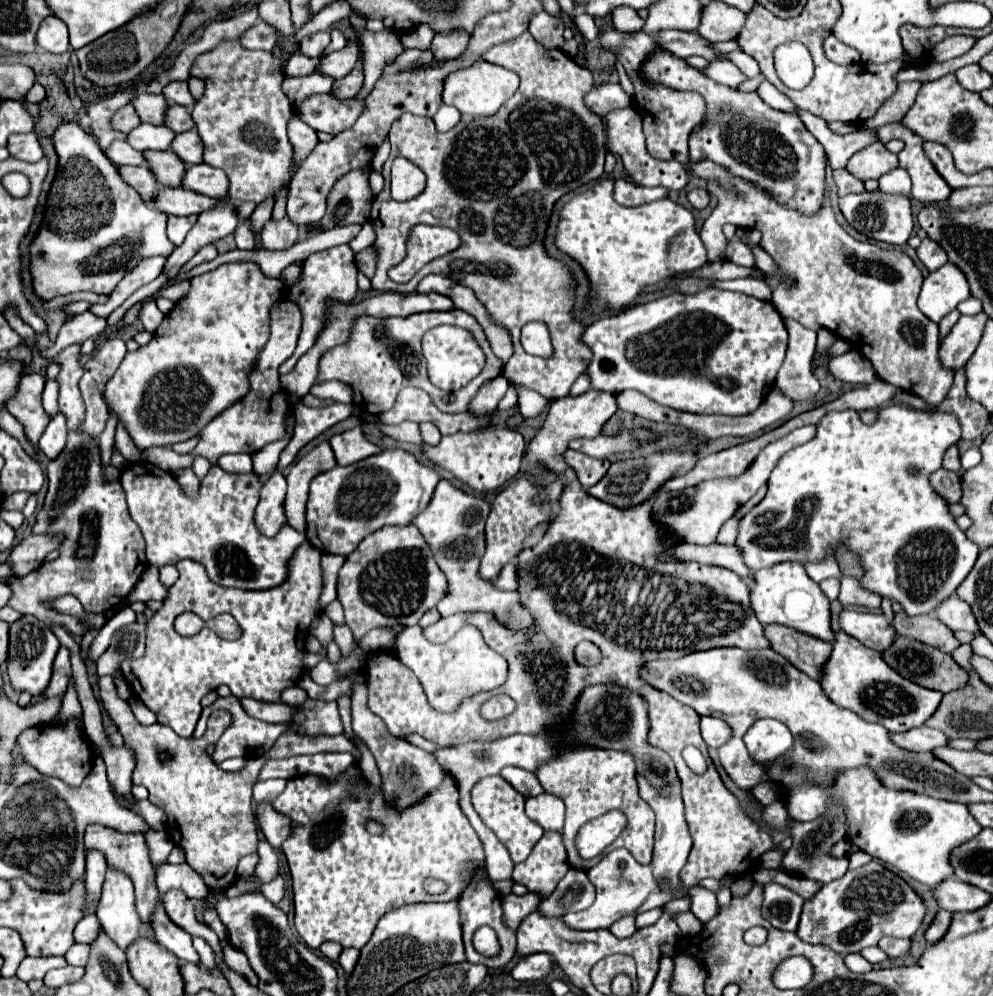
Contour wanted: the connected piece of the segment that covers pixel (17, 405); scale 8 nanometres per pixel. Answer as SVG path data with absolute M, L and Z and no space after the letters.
M25 374L17 396L7 406L7 410L21 422L27 438L33 444L39 442L43 428L51 420L51 414L47 414L41 404L43 388L45 388L45 378L41 374Z

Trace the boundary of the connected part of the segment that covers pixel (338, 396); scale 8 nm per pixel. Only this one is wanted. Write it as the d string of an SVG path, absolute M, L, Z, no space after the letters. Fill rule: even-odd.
M337 380L314 385L310 393L321 399L331 399L346 404L353 403L353 392L345 383Z

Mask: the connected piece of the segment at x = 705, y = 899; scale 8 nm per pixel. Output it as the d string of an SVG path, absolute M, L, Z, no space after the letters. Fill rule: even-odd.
M691 886L691 888L687 888L687 898L691 900L691 912L701 922L707 922L715 916L715 912L717 912L715 892L711 892L703 886Z

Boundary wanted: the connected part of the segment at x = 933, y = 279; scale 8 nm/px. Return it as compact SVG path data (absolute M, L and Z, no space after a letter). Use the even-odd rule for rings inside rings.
M947 262L943 268L931 272L923 280L917 304L931 322L941 322L957 308L959 302L967 300L969 296L969 284L965 276L959 272L959 268Z

